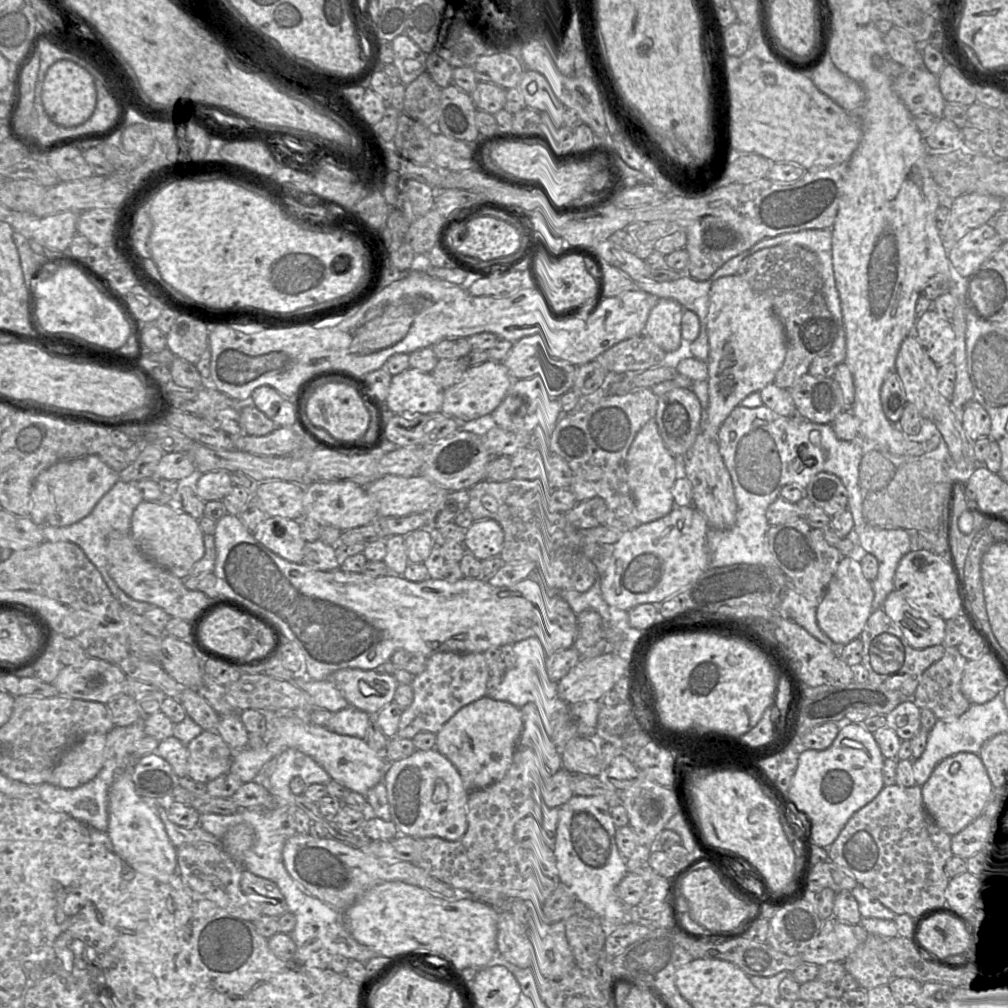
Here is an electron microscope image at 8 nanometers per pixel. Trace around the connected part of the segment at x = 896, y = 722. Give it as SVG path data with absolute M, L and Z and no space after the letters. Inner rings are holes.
M913 699L904 700L885 715L887 727L893 729L901 740L910 740L921 730L920 711Z

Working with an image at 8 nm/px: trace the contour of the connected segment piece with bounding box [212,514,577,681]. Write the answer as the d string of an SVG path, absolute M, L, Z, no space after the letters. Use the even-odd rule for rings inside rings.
M231 514L216 522L213 537L216 556L212 573L220 580L221 596L236 598L276 622L285 634L286 641L293 642L301 651L306 676L313 680L326 680L340 669L374 670L389 662L393 653L400 649L426 657L439 652L483 654L493 647L537 637L548 656L572 647L577 637L577 623L576 627L562 627L548 618L540 586L527 578L508 586L495 587L483 578L462 578L455 582L444 579L412 582L393 573L371 577L340 569L320 571L278 556L261 544L238 516Z

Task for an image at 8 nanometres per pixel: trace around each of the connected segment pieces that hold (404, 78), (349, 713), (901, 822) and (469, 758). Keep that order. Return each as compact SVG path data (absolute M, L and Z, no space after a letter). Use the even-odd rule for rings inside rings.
M400 34L391 42L394 65L399 71L399 81L405 85L426 71L427 53L406 34Z
M348 706L334 712L325 727L338 734L366 740L368 730L372 724L373 716Z
M894 784L884 786L870 803L855 812L835 841L824 849L830 861L848 870L858 885L868 889L886 908L896 915L916 917L946 905L945 891L950 878L945 865L954 855L951 841L952 836L942 830L926 811L921 786L900 787Z
M485 696L455 713L436 734L435 750L458 770L465 788L478 790L505 776L523 730L520 708Z

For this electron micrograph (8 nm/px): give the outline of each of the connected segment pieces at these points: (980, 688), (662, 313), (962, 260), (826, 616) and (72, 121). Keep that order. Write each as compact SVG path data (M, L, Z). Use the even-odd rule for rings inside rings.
M985 653L977 659L967 660L961 677L960 689L970 704L984 704L992 700L1001 694L1006 685L1001 667L992 655Z
M660 298L649 313L644 333L666 352L682 344L681 320L684 308L678 302Z
M987 223L966 233L948 250L948 258L961 276L970 278L1003 242L992 223Z
M855 541L852 552L841 558L816 608L818 626L830 640L838 644L845 645L858 638L872 613L874 599L872 581L865 578L860 565L860 560L866 553Z
M59 60L48 69L42 82L41 100L45 112L57 125L78 126L93 114L97 93L93 75L84 67L70 60Z

